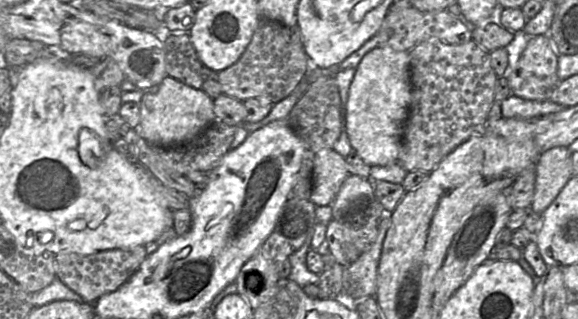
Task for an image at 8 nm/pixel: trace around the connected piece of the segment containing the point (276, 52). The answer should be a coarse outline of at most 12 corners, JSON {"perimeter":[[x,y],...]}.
{"perimeter":[[261,18],[222,93],[277,103],[307,71],[290,29]]}

